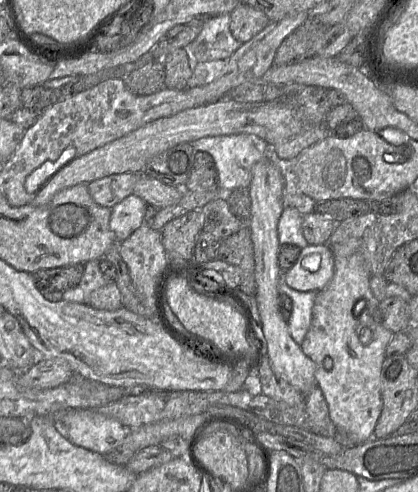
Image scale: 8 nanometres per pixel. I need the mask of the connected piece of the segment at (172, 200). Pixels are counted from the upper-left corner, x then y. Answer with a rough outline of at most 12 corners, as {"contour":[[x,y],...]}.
{"contour":[[142,173],[133,194],[150,209],[177,203],[183,188]]}

